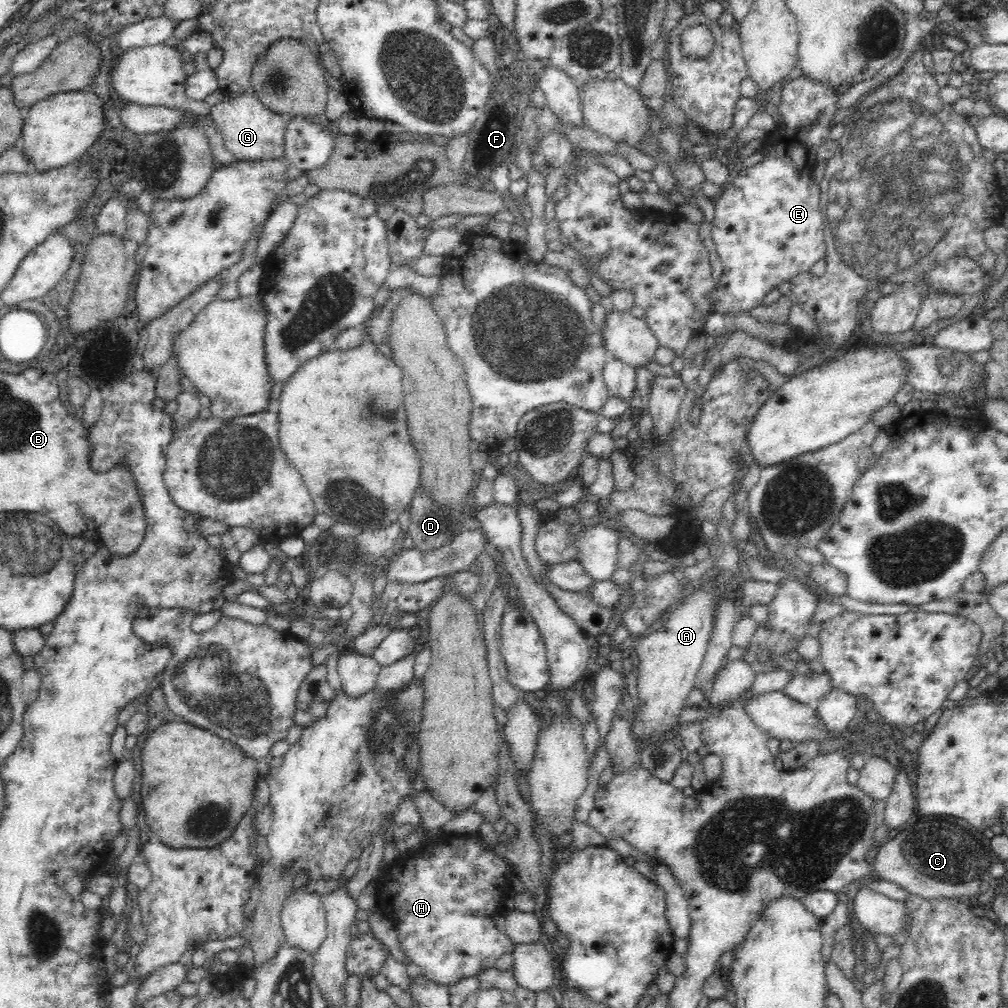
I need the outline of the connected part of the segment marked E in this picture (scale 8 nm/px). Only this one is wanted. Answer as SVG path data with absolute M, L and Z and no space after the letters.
M803 75L785 82L779 88L780 100L776 104L780 121L775 130L770 132L761 145L765 152L763 158L753 166L737 169L730 180L722 186L716 198L715 215L712 219L711 238L723 268L722 276L714 290L710 290L708 301L712 312L731 320L732 316L750 312L752 308L762 305L768 292L784 282L801 274L808 274L810 267L825 258L824 217L821 206L821 188L812 179L812 170L817 161L817 152L822 144L830 139L836 126L834 118L838 114L840 90L826 83L814 81Z

